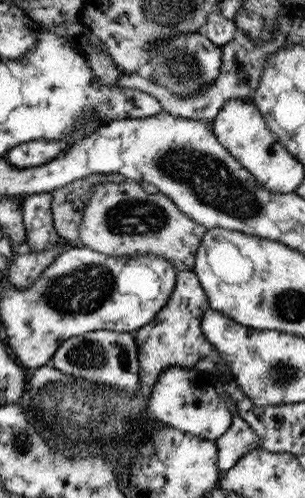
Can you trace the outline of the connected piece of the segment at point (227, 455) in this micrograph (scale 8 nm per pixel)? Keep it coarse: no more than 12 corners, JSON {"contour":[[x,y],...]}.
{"contour":[[223,389],[220,400],[231,415],[227,432],[214,440],[216,465],[224,472],[260,438],[237,417]]}

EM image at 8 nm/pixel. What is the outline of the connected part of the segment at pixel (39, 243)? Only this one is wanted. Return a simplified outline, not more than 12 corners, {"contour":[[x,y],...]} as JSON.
{"contour":[[50,193],[20,199],[26,252],[60,242]]}

